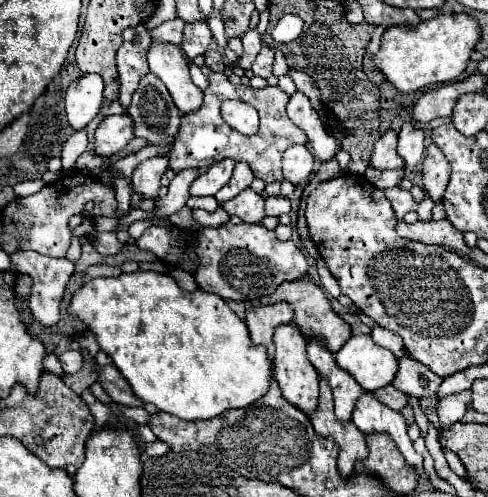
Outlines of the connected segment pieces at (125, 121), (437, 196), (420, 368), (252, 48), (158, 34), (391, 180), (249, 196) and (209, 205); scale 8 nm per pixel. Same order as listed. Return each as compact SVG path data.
M110 115L96 129L96 155L110 157L120 153L134 139L134 121L130 115Z
M430 143L426 149L426 159L422 161L422 187L430 193L434 201L440 201L448 179L450 179L450 163L446 161L444 153L438 149L436 143Z
M412 357L398 359L398 373L392 385L400 389L404 395L412 395L418 399L436 397L440 383L442 383L442 377L438 377L428 367L414 361Z
M248 29L242 37L242 45L244 45L244 53L240 57L240 67L242 69L250 69L252 61L256 59L260 47L262 47L262 41L260 41L260 33L258 29Z
M178 17L178 19L166 21L166 23L162 23L160 27L152 29L150 35L152 35L152 39L164 39L165 42L180 45L182 42L184 25L186 25L186 23Z
M368 165L364 177L374 185L374 187L396 187L402 177L404 177L404 169L386 169L386 171L378 171L374 167Z
M244 189L234 199L224 201L220 207L228 215L240 217L244 223L258 223L264 217L264 199L252 189Z
M190 196L188 201L186 202L186 206L190 209L204 209L208 212L215 211L219 204L213 196L206 196L206 197L194 197Z

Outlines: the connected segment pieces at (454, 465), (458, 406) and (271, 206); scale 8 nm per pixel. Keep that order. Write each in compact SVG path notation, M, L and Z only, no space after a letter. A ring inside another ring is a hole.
M444 451L446 453L446 461L448 461L448 465L450 465L450 469L456 473L456 475L460 475L460 477L466 477L466 467L460 463L460 459L452 453L452 451Z
M466 390L441 399L437 406L440 428L446 429L464 417L468 403L471 403L472 391Z
M266 197L266 215L282 215L290 213L290 201L286 197Z

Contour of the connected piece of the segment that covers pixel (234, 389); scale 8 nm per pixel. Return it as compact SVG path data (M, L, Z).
M136 271L136 273L122 273L118 277L98 277L98 279L92 279L88 281L86 285L82 285L70 305L68 305L68 313L76 319L80 319L82 323L88 325L88 329L94 333L100 349L104 353L108 353L114 361L114 365L118 367L118 371L126 377L126 381L130 383L134 395L138 399L142 399L144 403L152 403L156 405L160 411L164 413L172 413L184 421L198 421L198 419L212 419L216 415L220 415L222 411L226 409L238 409L238 407L246 407L250 403L254 403L256 399L260 399L266 391L268 391L268 383L272 379L272 365L268 363L268 355L266 355L266 349L260 347L260 345L254 345L250 341L250 335L248 335L248 329L246 329L246 323L228 307L228 303L224 299L220 299L218 295L214 293L204 293L204 291L194 291L194 293L188 293L184 291L176 281L174 277L166 275L166 273L156 273L156 271Z

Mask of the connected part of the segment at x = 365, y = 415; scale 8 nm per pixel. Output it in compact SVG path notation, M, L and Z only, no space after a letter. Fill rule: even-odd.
M364 393L356 403L352 423L364 435L370 435L370 433L388 435L396 443L398 451L404 455L406 465L420 471L422 455L418 455L414 451L412 441L410 441L410 437L406 433L406 421L398 411L392 411L390 407L384 407L380 401L372 399L372 393Z

